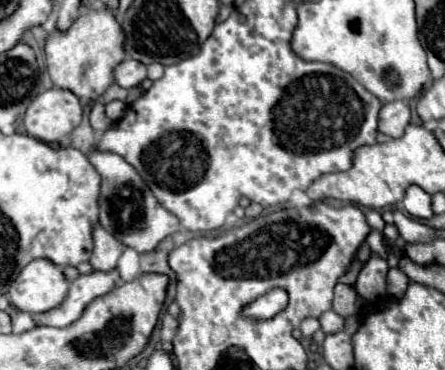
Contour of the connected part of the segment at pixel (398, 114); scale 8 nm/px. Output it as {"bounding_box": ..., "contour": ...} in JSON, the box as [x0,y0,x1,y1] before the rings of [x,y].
{"bounding_box":[378,102,412,138],"contour":[[[390,102],[384,104],[378,116],[378,130],[384,132],[388,138],[400,138],[410,124],[412,112],[406,102]]]}

